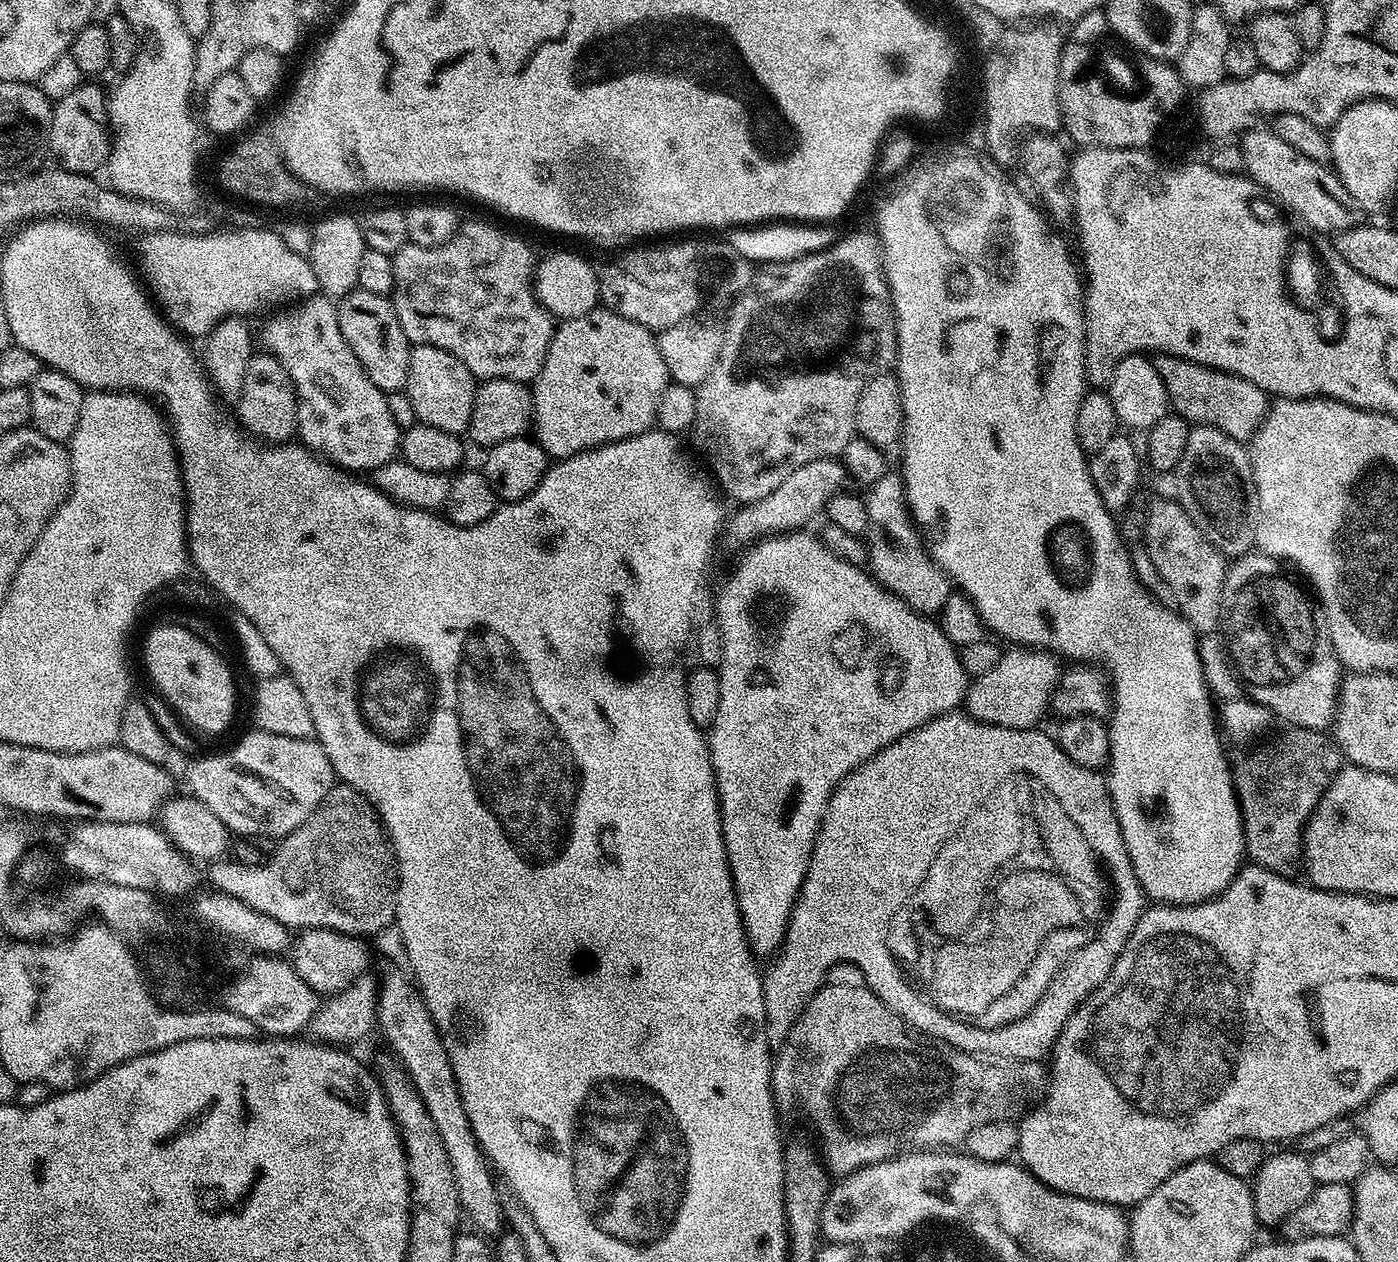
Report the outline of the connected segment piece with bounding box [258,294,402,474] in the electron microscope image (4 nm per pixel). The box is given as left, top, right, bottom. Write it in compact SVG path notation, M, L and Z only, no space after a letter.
M323 294L281 307L258 332L258 344L290 374L298 406L299 443L346 472L371 474L397 459L402 429L390 412L388 396L370 382L362 362L342 338L336 310L337 305Z

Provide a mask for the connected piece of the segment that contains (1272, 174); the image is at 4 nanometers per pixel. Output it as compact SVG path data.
M1264 126L1243 133L1239 146L1244 155L1244 172L1253 185L1260 187L1261 184L1270 195L1293 208L1314 231L1320 232L1316 234L1339 234L1361 227L1363 220L1360 219L1365 219L1366 213L1328 164L1319 164L1306 158L1306 154L1293 152L1282 138Z

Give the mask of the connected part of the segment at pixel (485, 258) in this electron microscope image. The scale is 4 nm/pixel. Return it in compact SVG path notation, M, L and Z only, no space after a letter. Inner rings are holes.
M480 220L461 223L442 246L427 248L405 244L392 257L394 286L390 299L409 345L438 346L438 350L454 354L454 358L458 358L458 362L462 362L480 382L494 378L506 378L519 384L535 381L554 331L552 313L543 308L536 296L534 273L537 263L537 257L532 257L531 246L522 237Z

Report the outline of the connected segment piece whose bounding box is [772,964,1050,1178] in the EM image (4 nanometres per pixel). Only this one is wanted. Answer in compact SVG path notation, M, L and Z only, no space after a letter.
M852 964L834 965L828 972L828 977L824 979L824 983L808 1000L807 1006L801 1010L799 1018L793 1022L792 1029L789 1030L782 1047L775 1053L772 1061L772 1096L775 1098L777 1109L781 1113L796 1112L801 1108L808 1115L809 1122L816 1127L816 1132L820 1135L818 1148L829 1173L833 1177L848 1176L851 1172L857 1172L859 1168L865 1168L883 1160L890 1160L893 1156L908 1149L934 1150L939 1146L959 1145L970 1134L970 1130L974 1130L978 1126L986 1126L1003 1120L1019 1121L1037 1103L1038 1098L1043 1097L1048 1087L1050 1072L1045 1065L1043 1068L1043 1063L1040 1060L997 1062L995 1059L981 1058L979 1055L962 1052L953 1047L947 1049L947 1060L944 1057L943 1050L945 1051L945 1049L943 1047L924 1048L924 1043L926 1043L925 1037L913 1031L894 1009L886 1006L886 1002L882 1002L882 998L878 998L878 994L874 994L874 990L865 982L862 970L858 970Z

